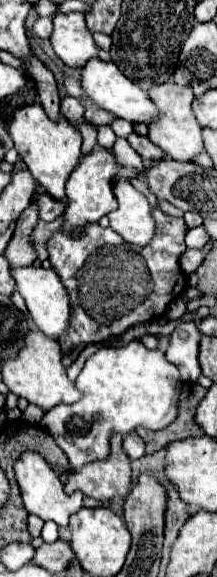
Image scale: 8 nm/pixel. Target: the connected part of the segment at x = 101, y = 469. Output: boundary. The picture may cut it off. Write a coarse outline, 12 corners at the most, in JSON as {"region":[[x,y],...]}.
{"region":[[121,435],[111,453],[69,473],[65,493],[75,489],[99,501],[131,491],[131,465]]}

